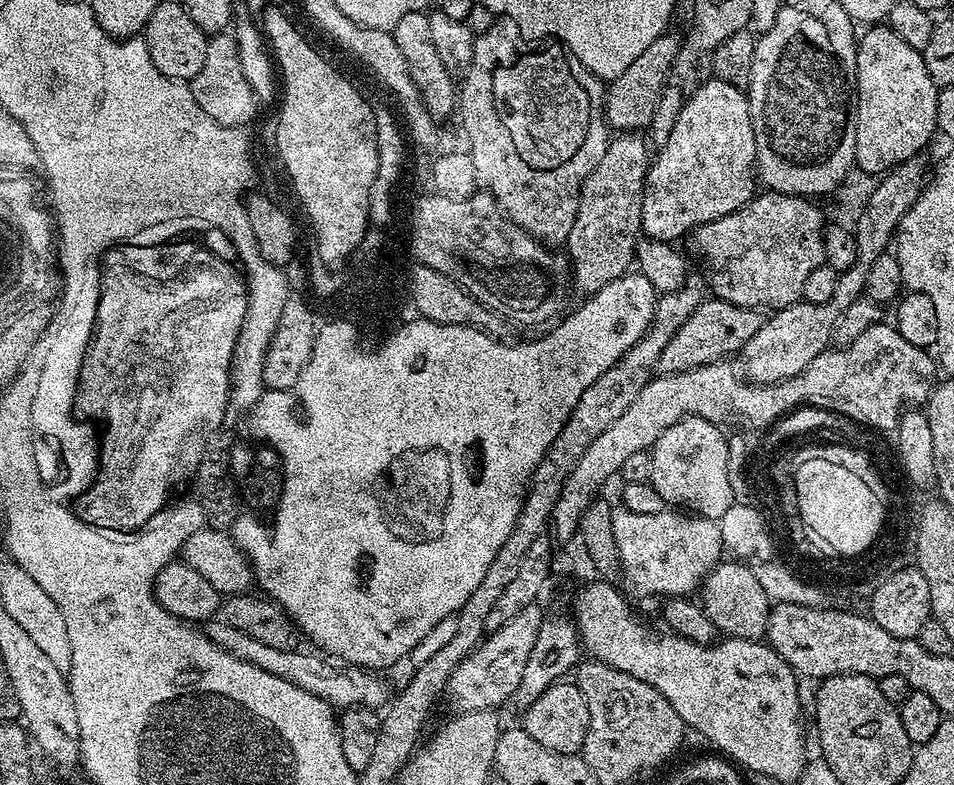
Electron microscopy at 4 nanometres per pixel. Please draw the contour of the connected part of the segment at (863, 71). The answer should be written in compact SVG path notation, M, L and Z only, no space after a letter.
M872 26L867 29L868 32L859 37L856 45L856 163L857 169L861 168L864 172L876 172L883 174L890 172L902 162L910 158L921 155L925 150L924 147L932 140L932 135L937 135L936 115L938 114L938 85L932 81L930 74L926 70L926 62L922 55L921 49L914 46L906 46L902 38L891 28L880 28L884 26Z

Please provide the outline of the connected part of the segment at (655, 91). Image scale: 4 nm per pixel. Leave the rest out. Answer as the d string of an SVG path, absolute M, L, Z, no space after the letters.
M665 31L664 35L659 36L631 66L626 66L621 76L611 80L604 97L604 118L609 129L620 134L636 134L647 129L649 122L654 118L658 98L668 82L668 71L672 69L674 58L678 56L681 39L679 31Z

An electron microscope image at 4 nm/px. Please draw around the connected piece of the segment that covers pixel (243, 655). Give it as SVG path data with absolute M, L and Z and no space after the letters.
M213 618L203 625L204 635L210 637L217 646L226 650L226 654L234 654L234 658L250 662L258 666L258 670L266 670L266 674L274 674L274 678L282 678L290 682L290 686L298 686L298 690L306 690L336 710L350 708L371 708L380 710L389 703L388 688L379 680L379 675L355 666L337 666L329 662L323 655L311 656L305 650L274 650L274 646L265 646L256 638L250 638L242 630L230 626L223 618Z

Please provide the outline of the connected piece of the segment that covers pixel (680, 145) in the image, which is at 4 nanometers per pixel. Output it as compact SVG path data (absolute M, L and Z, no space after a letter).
M715 78L707 80L694 94L688 97L688 101L682 106L682 114L678 114L678 122L674 122L674 130L670 138L655 153L654 159L649 163L648 173L644 179L644 201L642 202L642 222L640 227L643 235L650 240L662 240L665 242L676 242L679 236L687 237L692 229L702 226L706 222L714 222L718 218L730 215L752 199L758 188L758 177L756 174L756 143L754 142L754 126L750 118L750 106L745 89L730 86L730 82L722 82Z

